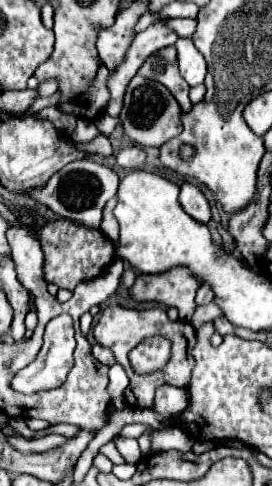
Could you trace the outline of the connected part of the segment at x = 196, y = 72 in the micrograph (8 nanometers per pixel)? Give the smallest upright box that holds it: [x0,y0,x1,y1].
[175,38,207,86]

